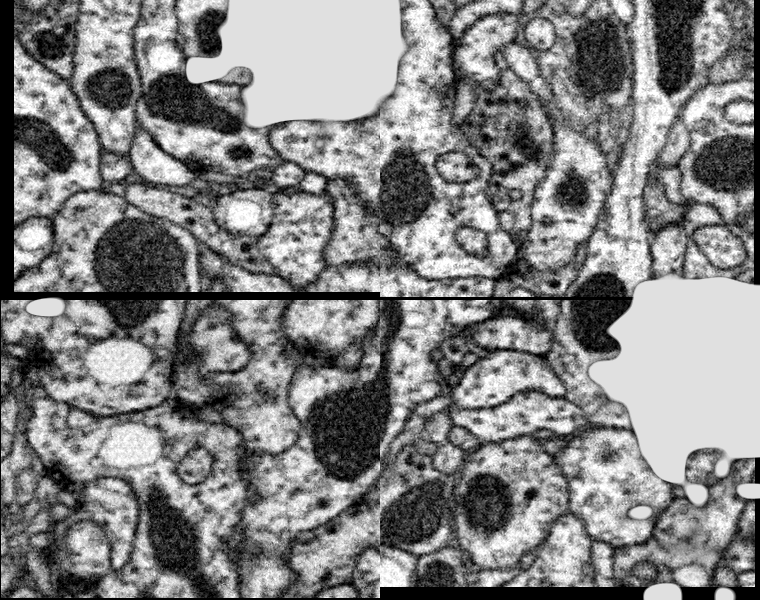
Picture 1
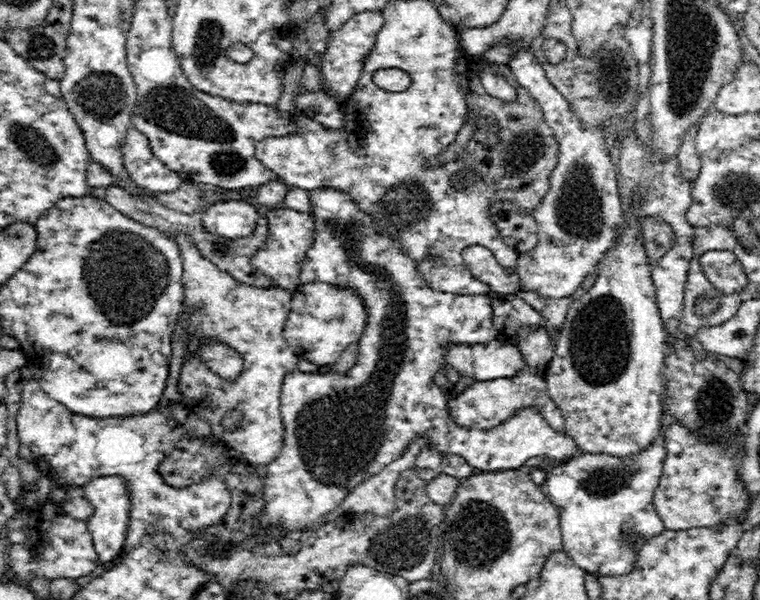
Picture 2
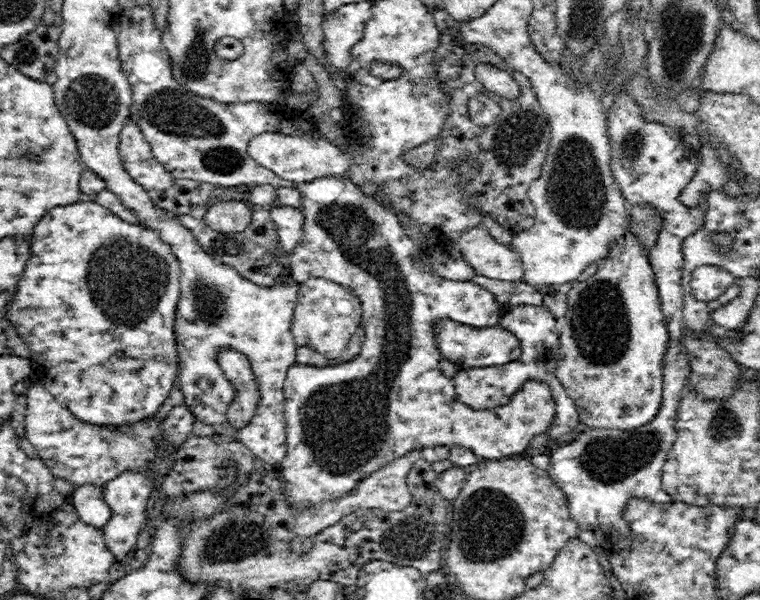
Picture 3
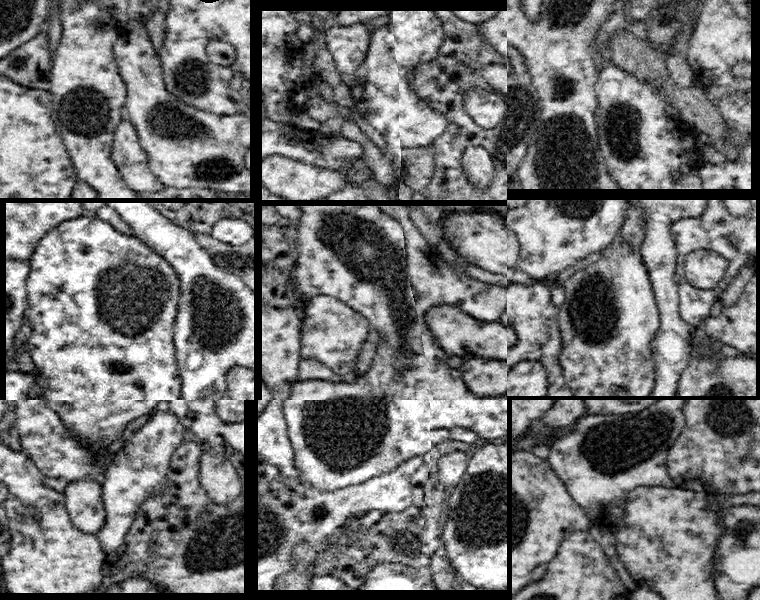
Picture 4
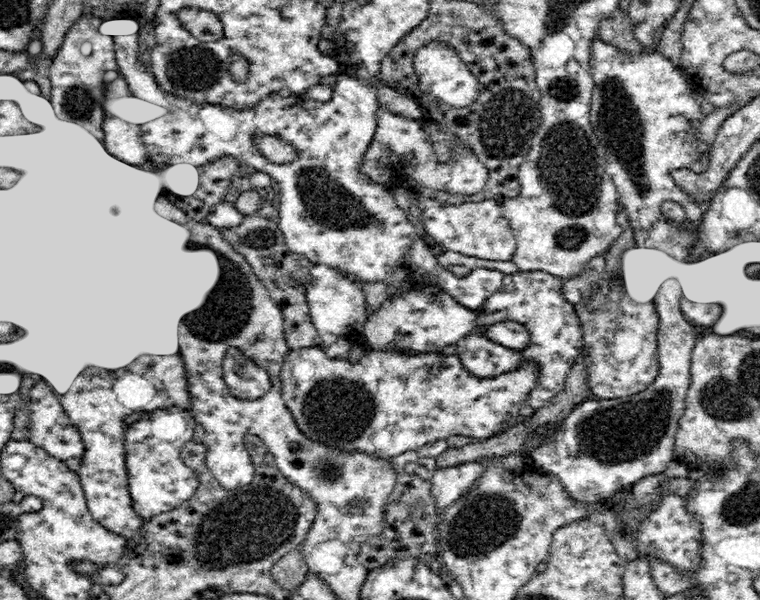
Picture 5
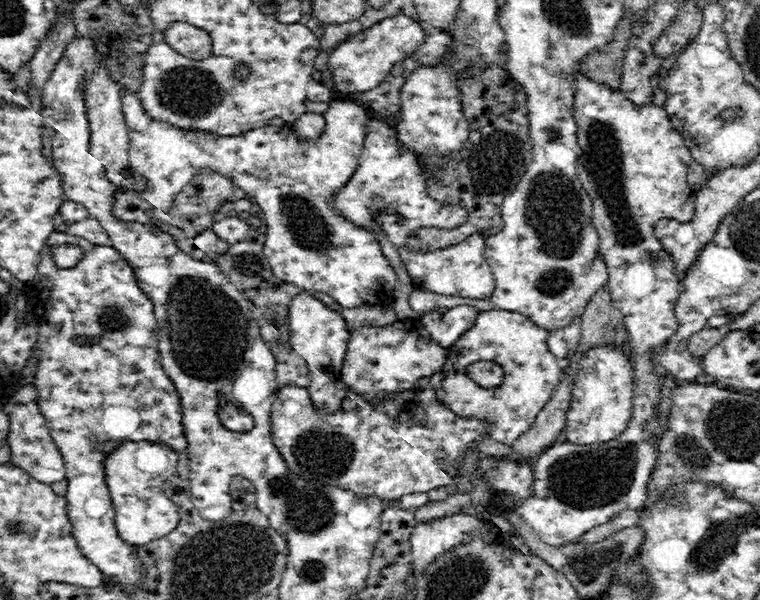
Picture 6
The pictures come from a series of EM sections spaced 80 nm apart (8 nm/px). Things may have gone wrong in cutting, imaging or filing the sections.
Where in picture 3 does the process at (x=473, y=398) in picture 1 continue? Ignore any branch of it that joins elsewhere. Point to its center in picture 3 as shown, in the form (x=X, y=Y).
(x=479, y=388)

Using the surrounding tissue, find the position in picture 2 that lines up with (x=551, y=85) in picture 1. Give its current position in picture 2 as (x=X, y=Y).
(x=563, y=105)

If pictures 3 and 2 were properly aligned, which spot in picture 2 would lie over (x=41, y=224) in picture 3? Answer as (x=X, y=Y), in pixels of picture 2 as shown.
(x=42, y=218)

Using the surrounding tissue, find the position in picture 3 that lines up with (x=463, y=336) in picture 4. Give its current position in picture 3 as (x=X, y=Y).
(x=455, y=341)

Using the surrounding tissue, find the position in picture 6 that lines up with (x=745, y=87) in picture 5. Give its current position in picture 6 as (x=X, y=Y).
(x=735, y=141)

